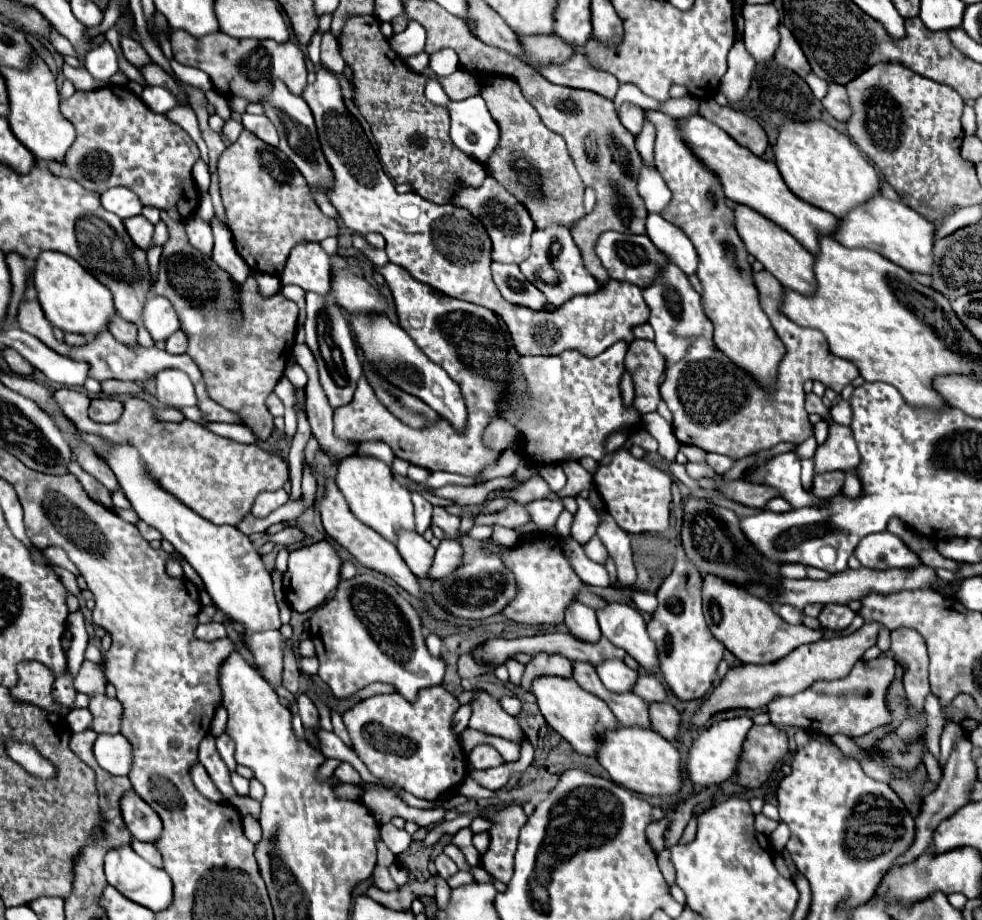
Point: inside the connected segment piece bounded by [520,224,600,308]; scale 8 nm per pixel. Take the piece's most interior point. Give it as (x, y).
(555, 267)

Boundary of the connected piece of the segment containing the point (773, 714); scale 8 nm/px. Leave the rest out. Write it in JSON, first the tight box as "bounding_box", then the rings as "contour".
{"bounding_box":[766,656,894,738],"contour":[[[884,656],[866,662],[860,660],[854,664],[852,672],[846,678],[830,682],[820,680],[794,696],[776,696],[766,706],[770,722],[796,726],[808,734],[844,734],[850,738],[864,736],[878,726],[888,726],[892,724],[894,716],[886,704],[886,692],[894,680],[894,670],[894,660]]]}

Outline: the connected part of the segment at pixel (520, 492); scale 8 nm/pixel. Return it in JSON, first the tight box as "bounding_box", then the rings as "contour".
{"bounding_box":[498,474,552,504],"contour":[[[534,474],[524,486],[520,486],[518,490],[512,490],[508,494],[498,494],[498,498],[510,498],[510,500],[516,500],[520,504],[528,504],[532,500],[542,500],[542,498],[548,498],[552,496],[548,484],[542,480],[540,474]]]}

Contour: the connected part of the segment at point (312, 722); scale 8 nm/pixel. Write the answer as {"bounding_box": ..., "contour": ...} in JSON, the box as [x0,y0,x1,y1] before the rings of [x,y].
{"bounding_box":[296,694,320,730],"contour":[[[306,694],[298,696],[296,702],[298,702],[298,708],[300,708],[300,716],[302,716],[304,728],[308,728],[308,730],[318,730],[318,728],[320,728],[320,726],[318,726],[318,710],[316,710],[314,702],[312,702]]]}

